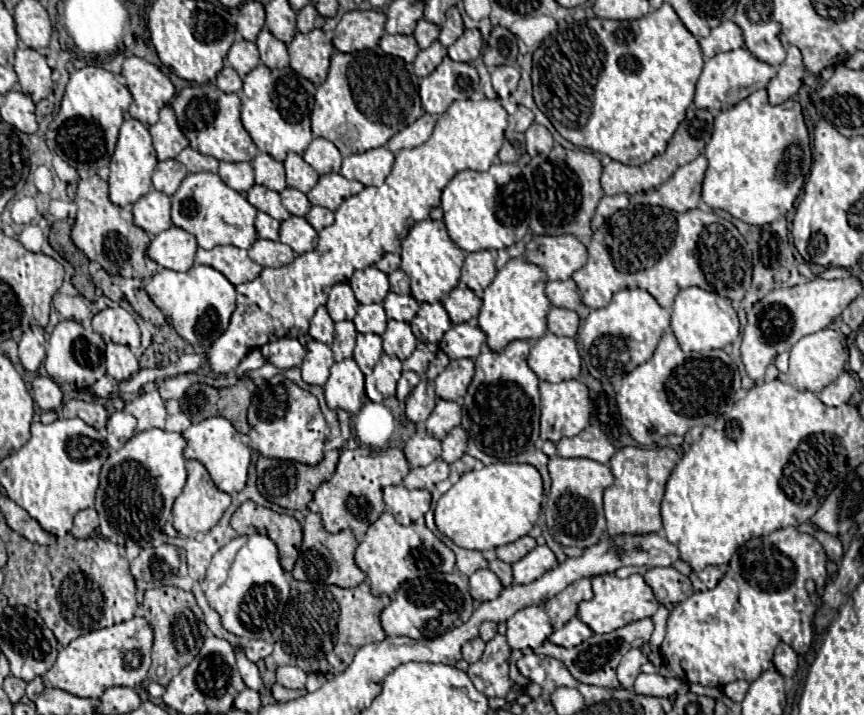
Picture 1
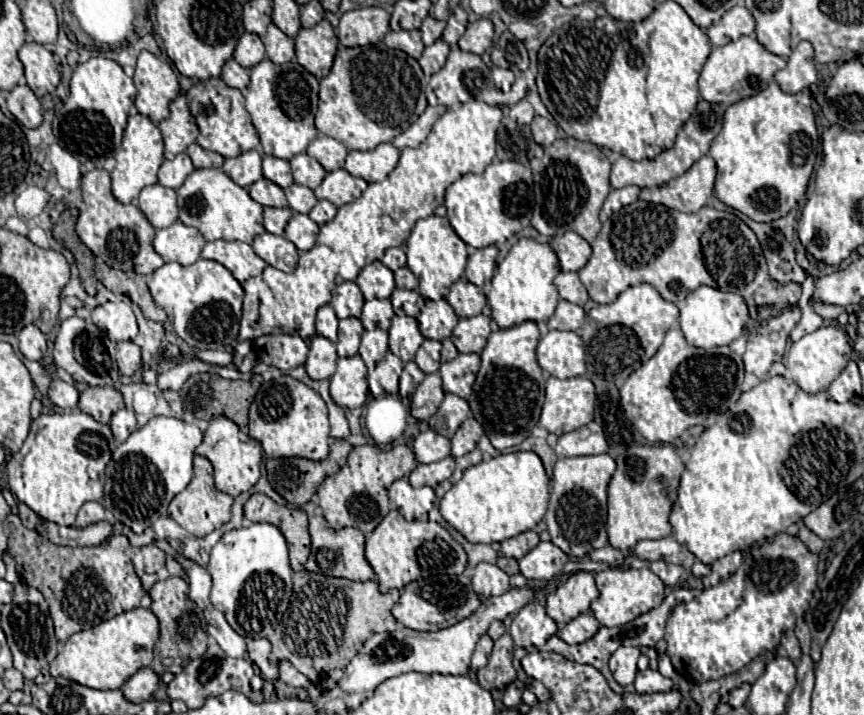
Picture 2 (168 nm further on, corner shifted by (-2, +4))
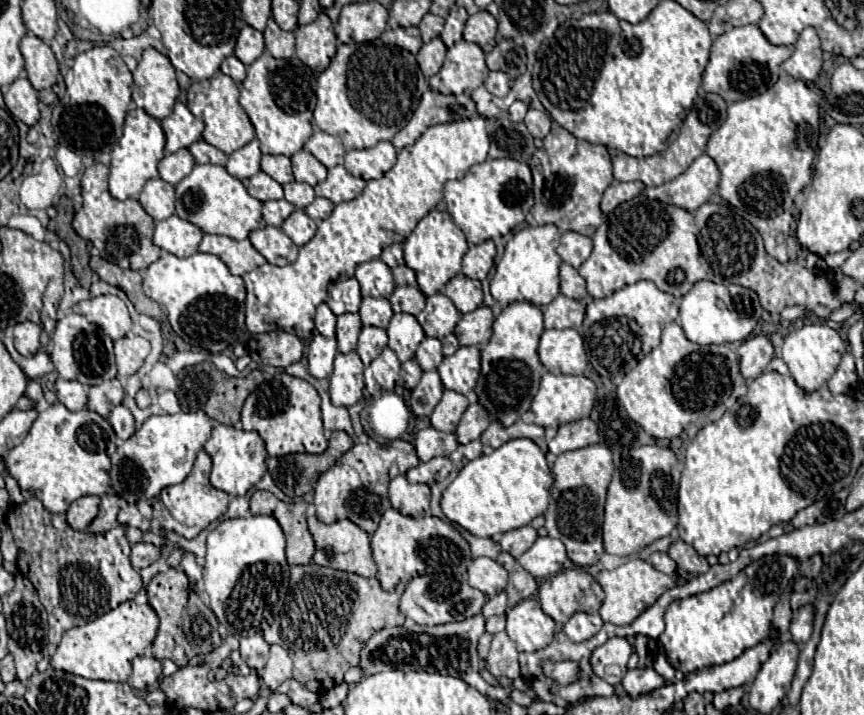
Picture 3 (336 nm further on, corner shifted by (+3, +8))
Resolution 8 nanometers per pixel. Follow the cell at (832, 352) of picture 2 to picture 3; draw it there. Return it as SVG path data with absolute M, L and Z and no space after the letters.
M805 324L803 328L793 330L791 334L785 336L781 354L783 354L783 362L789 366L793 380L805 392L815 392L823 384L827 384L827 380L835 374L835 370L841 362L841 356L845 354L845 344L843 344L841 336L837 334L837 330L823 326L823 324Z

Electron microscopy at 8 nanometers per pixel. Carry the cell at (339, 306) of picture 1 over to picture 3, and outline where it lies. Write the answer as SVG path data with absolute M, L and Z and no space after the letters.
M349 278L349 280L333 284L327 304L335 316L341 316L345 312L357 312L361 306L359 282L355 278Z

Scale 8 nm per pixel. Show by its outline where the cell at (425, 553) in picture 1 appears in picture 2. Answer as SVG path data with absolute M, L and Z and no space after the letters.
M394 508L374 528L372 536L366 538L366 560L374 568L382 592L388 592L390 588L400 590L412 580L434 574L462 574L466 568L466 552L446 528L442 528L438 522L406 522Z

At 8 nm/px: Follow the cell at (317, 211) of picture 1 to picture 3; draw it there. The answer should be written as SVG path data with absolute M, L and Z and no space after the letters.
M315 198L315 200L305 208L305 212L307 212L315 222L325 220L325 218L331 214L331 210L333 210L333 202L327 200L327 198Z

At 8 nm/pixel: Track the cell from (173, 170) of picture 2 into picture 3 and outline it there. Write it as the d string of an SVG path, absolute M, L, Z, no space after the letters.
M181 148L175 154L167 154L159 162L159 174L165 182L175 186L193 170L193 166L195 166L195 158L191 156L191 152L187 148Z

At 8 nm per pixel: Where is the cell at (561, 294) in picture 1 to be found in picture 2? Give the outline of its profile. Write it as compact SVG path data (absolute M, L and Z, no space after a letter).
M560 272L554 280L558 292L560 292L560 298L572 302L572 304L578 304L578 306L584 306L588 302L588 292L584 288L584 284L580 282L578 274L576 272Z

